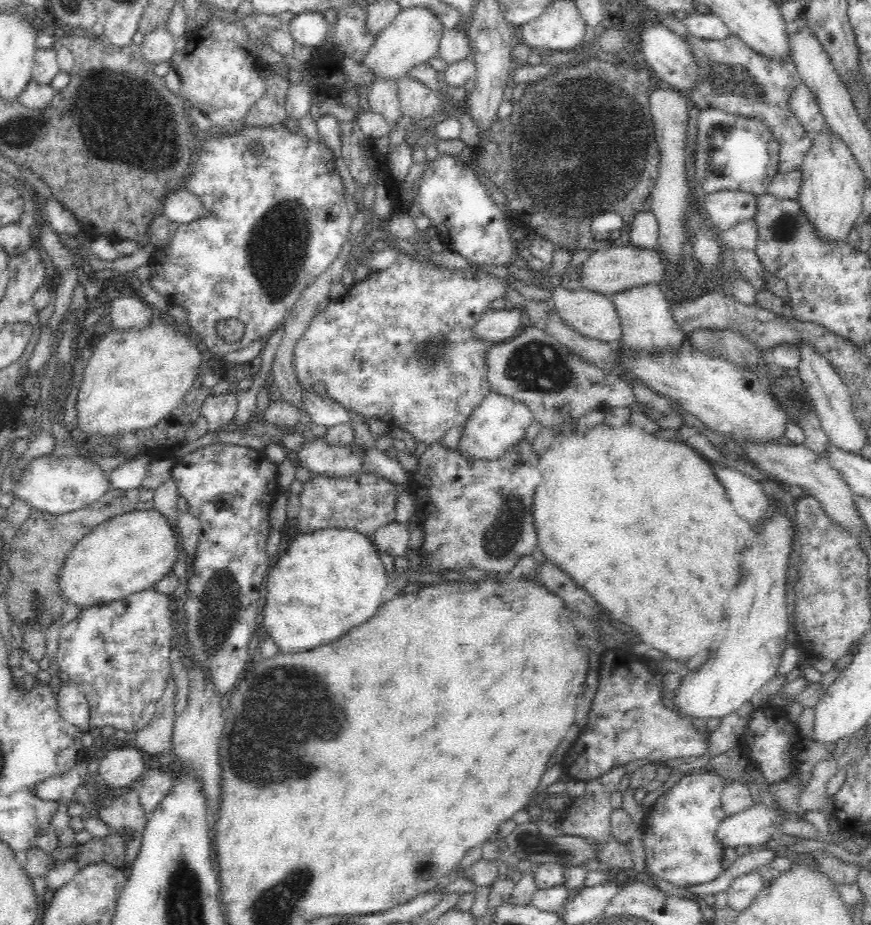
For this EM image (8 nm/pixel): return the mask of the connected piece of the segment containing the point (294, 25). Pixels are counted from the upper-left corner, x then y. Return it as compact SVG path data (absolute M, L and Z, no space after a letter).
M318 11L301 12L286 17L286 24L292 39L304 47L318 47L328 32L328 22Z

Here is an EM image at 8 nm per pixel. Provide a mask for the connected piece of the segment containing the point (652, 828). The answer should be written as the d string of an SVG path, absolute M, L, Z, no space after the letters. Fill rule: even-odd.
M695 771L680 778L672 788L660 795L647 813L644 814L644 849L646 852L646 876L654 876L667 880L679 887L702 884L714 880L722 872L722 856L725 846L717 838L717 830L720 828L726 813L722 808L721 794L727 780L715 773L703 773Z

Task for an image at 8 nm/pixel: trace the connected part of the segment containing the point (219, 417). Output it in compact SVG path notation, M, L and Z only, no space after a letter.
M233 390L230 393L206 397L206 400L204 400L204 402L201 404L201 407L199 408L198 415L203 416L205 418L205 421L212 428L219 428L221 426L224 426L224 424L228 424L234 420L236 406L237 397L235 395L235 391Z

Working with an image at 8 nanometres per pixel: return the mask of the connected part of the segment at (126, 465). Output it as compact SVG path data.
M142 453L132 460L122 462L107 473L110 486L120 490L139 489L148 474L152 460L151 456Z

